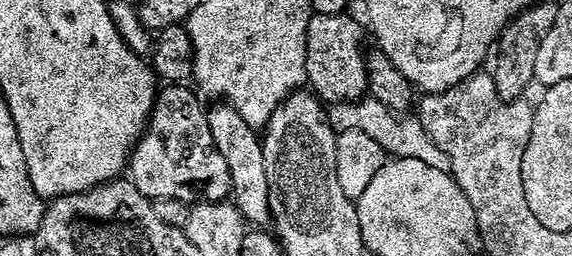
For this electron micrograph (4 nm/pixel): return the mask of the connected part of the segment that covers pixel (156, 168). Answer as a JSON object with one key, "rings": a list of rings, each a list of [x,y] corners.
{"rings":[[[166,84],[155,95],[146,128],[130,151],[128,179],[153,201],[222,202],[231,195],[228,162],[216,150],[212,130],[208,130],[207,105],[198,101],[199,93],[193,87],[186,87],[190,86]]]}

